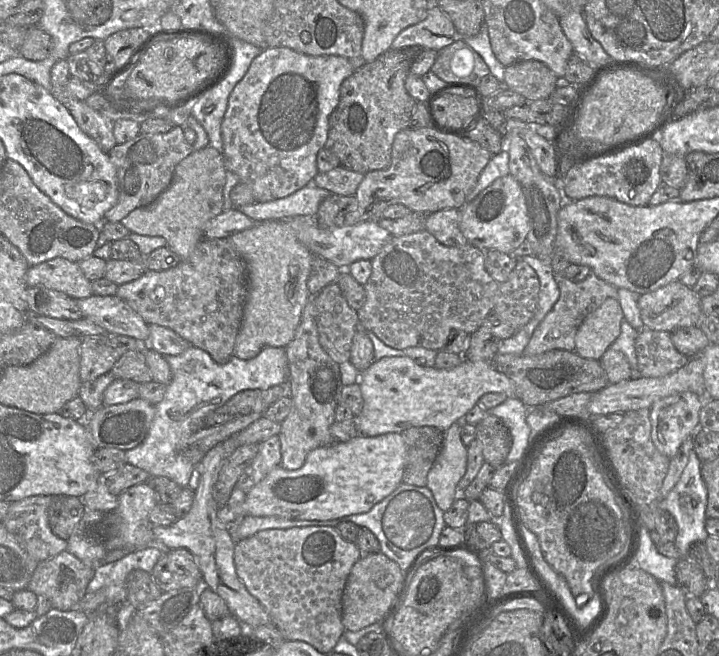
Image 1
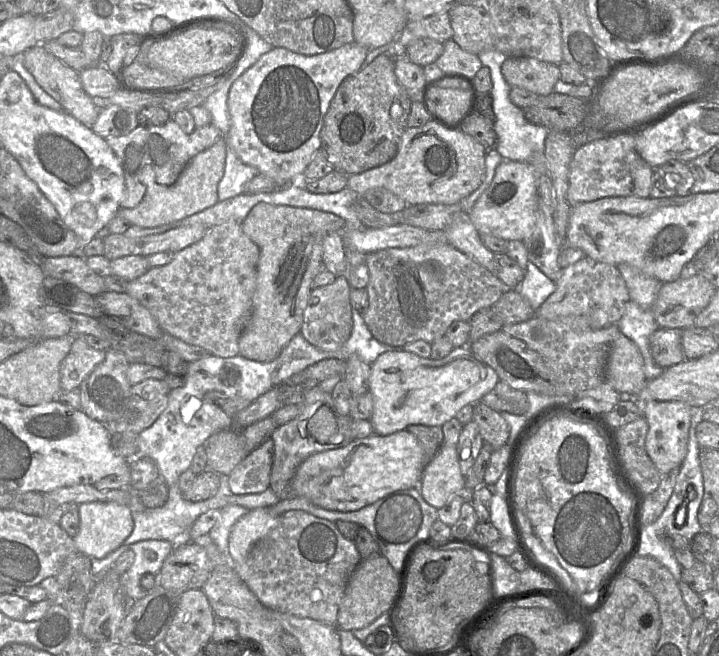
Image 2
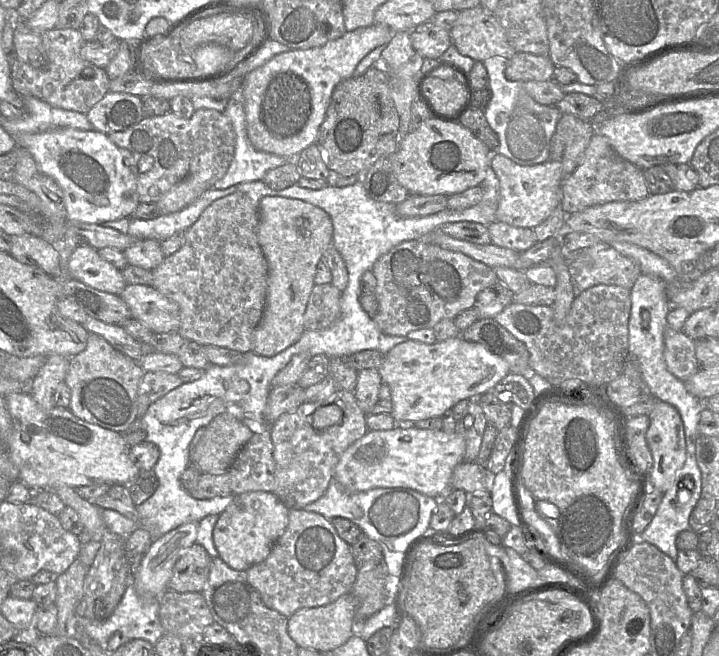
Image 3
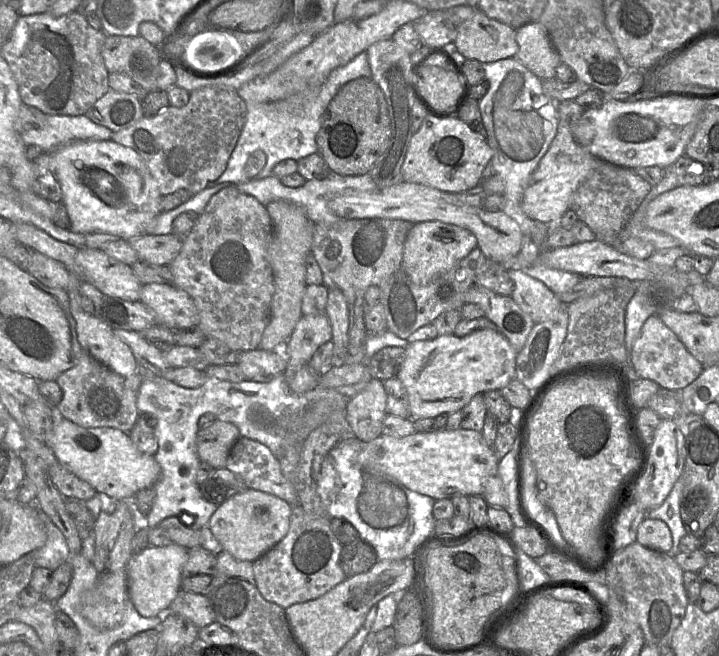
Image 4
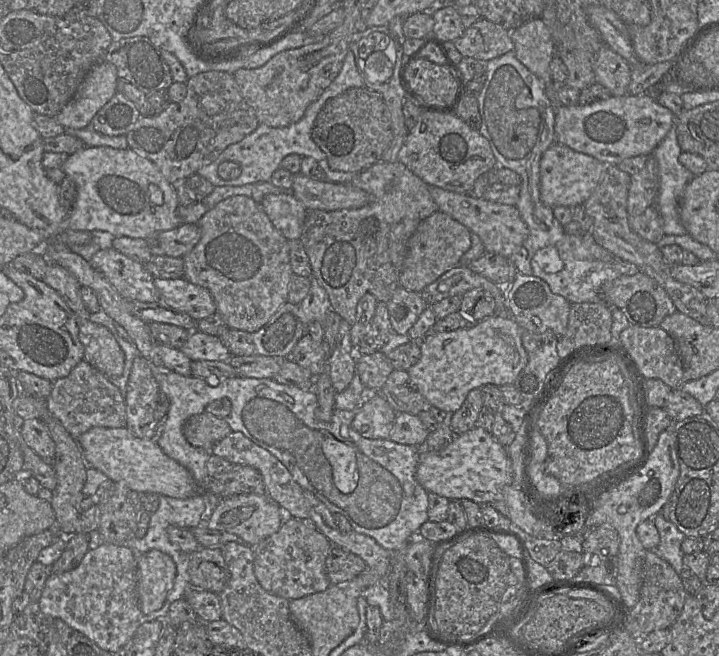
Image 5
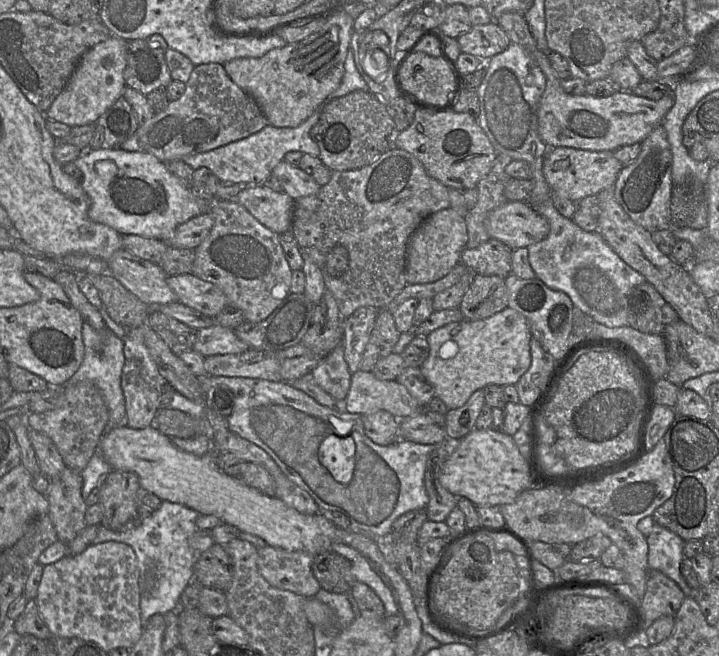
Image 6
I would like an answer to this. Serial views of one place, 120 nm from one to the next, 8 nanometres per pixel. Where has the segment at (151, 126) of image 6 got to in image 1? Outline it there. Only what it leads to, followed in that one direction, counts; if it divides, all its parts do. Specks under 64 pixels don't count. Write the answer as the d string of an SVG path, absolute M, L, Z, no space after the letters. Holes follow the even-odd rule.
M174 126L169 132L145 134L116 144L109 152L117 171L118 199L106 214L104 221L121 222L136 208L151 204L170 185L176 165L193 152L193 145L185 140L183 130Z

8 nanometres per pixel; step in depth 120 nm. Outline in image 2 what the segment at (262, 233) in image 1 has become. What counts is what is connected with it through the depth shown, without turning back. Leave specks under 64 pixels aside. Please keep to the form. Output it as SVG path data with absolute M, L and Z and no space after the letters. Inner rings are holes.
M257 203L242 222L242 230L258 247L256 289L252 299L252 315L239 339L239 353L260 362L276 359L284 347L301 332L304 314L315 275L322 264L323 239L329 232L341 232L344 220L335 214L301 207Z

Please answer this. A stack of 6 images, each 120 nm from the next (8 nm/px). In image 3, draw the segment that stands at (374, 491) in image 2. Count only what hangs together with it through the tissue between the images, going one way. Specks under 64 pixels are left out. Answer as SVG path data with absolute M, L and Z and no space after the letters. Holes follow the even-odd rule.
M397 425L391 430L368 431L349 446L340 457L334 479L350 493L374 488L408 488L442 498L451 490L453 470L464 461L465 452L465 439L457 432Z

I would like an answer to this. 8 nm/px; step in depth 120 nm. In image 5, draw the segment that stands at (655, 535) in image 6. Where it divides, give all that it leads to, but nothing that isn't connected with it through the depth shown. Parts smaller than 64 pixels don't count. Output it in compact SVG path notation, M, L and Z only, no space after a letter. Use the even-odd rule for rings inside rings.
M657 513L654 516L653 522L656 528L658 529L660 541L655 549L648 551L654 551L659 557L666 560L680 575L683 568L683 556L684 556L681 545L683 540L686 538L686 535L683 534L681 531L679 531L678 528L672 522L666 520L661 513Z

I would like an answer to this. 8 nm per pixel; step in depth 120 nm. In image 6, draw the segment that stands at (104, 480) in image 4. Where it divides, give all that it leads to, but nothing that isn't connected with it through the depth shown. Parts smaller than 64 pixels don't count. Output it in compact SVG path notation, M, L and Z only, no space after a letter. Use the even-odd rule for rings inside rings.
M127 425L114 427L105 432L99 442L98 450L112 469L134 472L139 478L141 488L161 500L185 505L199 514L214 515L221 522L233 525L241 532L261 537L269 546L318 555L322 551L330 550L330 546L334 543L345 543L346 535L351 531L348 528L335 526L324 512L300 513L281 499L267 496L246 485L237 477L225 474L215 462L214 451L203 456L187 453L177 448L169 437L163 435L152 425L143 429L134 429Z

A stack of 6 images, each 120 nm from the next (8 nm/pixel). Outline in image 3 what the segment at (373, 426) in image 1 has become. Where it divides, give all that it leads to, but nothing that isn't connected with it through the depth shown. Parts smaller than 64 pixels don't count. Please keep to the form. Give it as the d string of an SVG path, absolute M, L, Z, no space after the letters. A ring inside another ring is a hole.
M459 335L457 337L450 338L441 342L435 342L434 344L425 344L418 341L408 340L404 343L396 345L385 355L384 362L378 369L378 372L381 376L382 383L387 384L391 390L393 403L393 410L391 412L391 416L395 419L397 425L403 425L414 424L417 421L425 420L431 417L441 417L446 410L452 409L460 400L478 398L483 393L493 390L495 385L507 374L510 373L510 370L508 363L504 359L492 353L482 344L472 341L466 341Z

